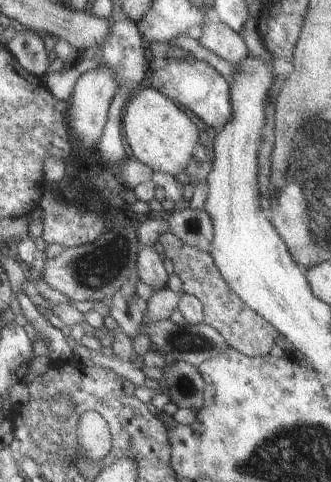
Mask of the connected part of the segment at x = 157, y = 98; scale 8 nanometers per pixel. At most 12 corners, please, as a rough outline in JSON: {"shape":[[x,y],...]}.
{"shape":[[155,87],[138,88],[121,128],[153,171],[184,171],[199,131]]}

